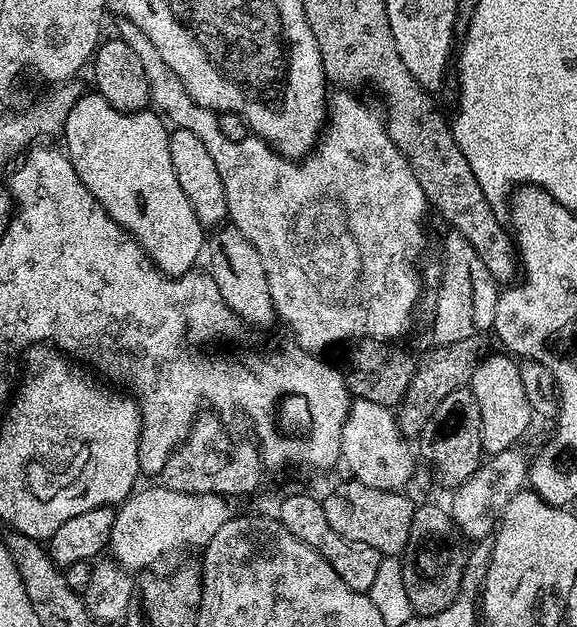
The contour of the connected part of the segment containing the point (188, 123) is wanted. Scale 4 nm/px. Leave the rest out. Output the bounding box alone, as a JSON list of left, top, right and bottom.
[117,19,427,355]

